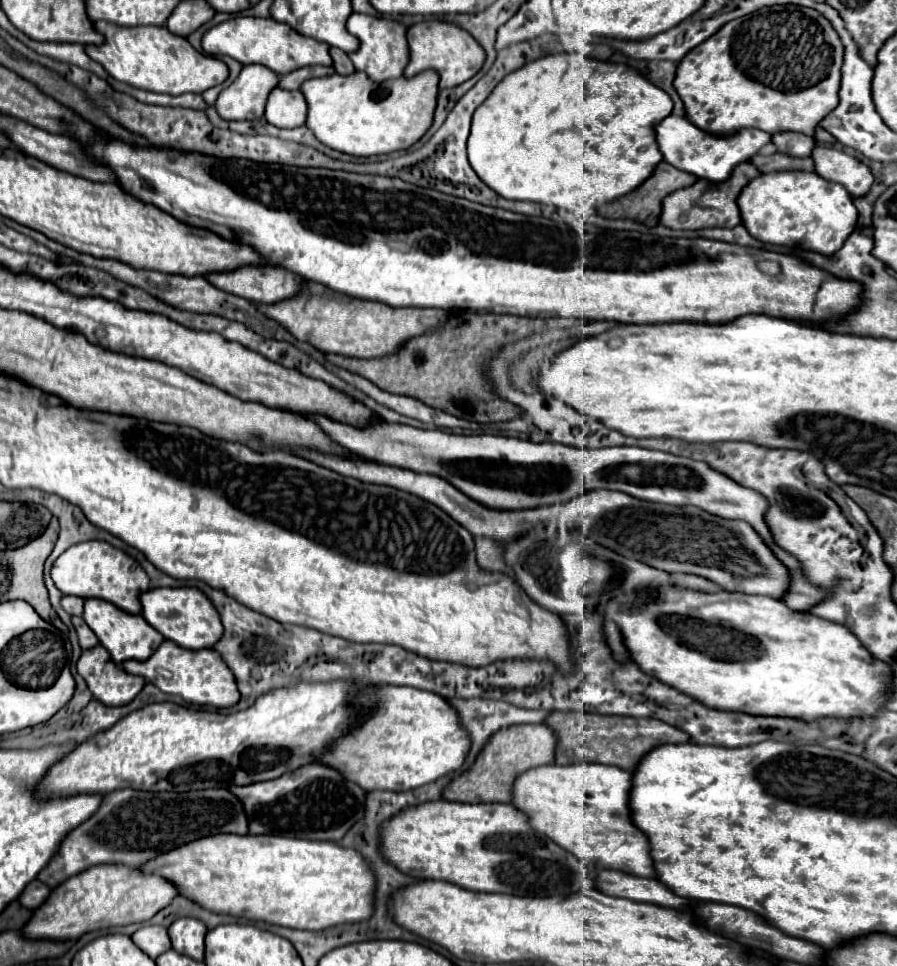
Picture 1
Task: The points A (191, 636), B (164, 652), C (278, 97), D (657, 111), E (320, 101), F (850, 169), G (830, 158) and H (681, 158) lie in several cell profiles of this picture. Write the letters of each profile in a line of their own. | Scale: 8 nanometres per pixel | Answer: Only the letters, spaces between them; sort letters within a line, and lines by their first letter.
A
B
C
D
E
F G
H

